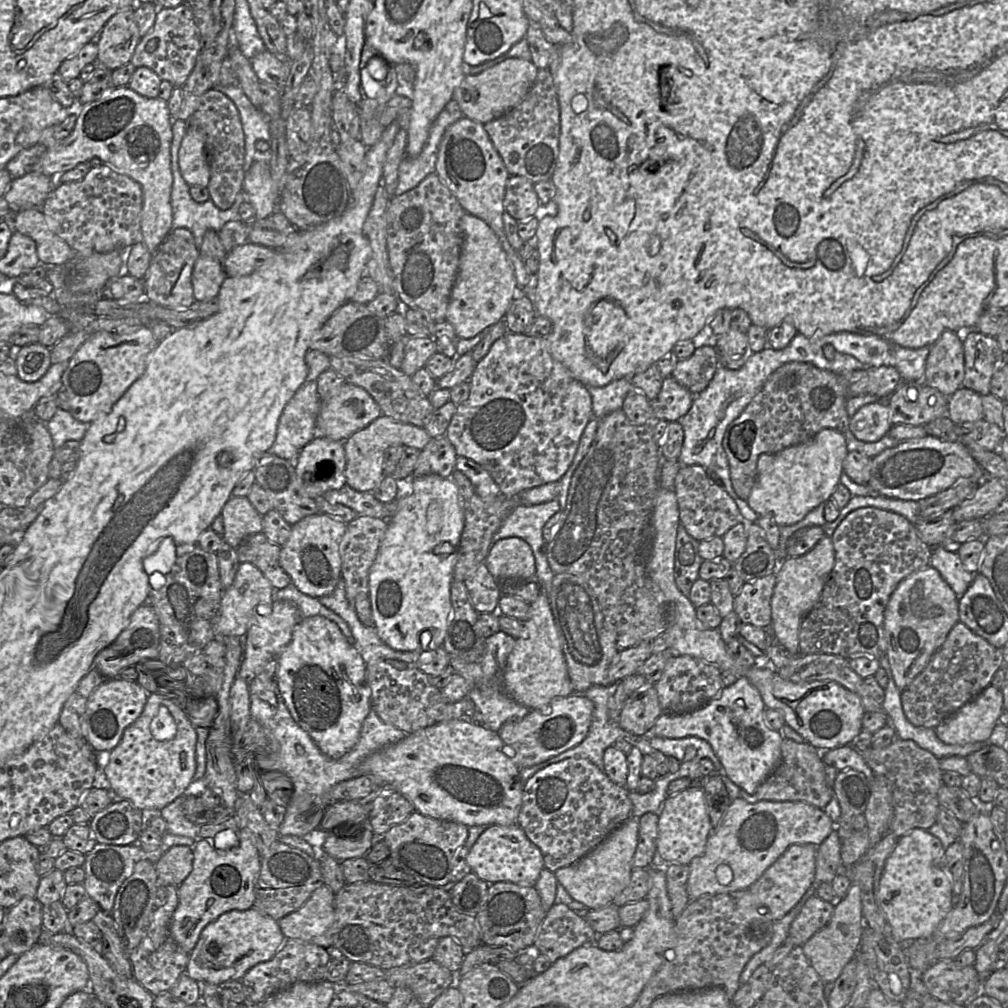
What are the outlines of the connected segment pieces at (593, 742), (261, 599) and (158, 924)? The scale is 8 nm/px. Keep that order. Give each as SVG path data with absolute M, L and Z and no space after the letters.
M610 684L608 687L593 685L590 688L588 688L584 693L576 693L576 694L583 694L589 700L591 700L594 705L592 721L588 733L584 738L584 740L579 744L577 744L576 746L565 750L564 752L558 754L557 756L549 758L547 760L547 765L562 761L569 757L578 757L578 758L588 759L599 769L604 771L603 755L606 748L613 745L615 741L618 740L619 738L625 738L629 740L633 745L634 741L636 741L636 739L639 738L638 736L642 736L642 735L634 735L622 729L618 723L618 720L612 720L609 717L608 701L609 698L614 693L614 689L615 689L615 684Z
M240 563L232 585L223 591L220 609L213 623L215 637L243 637L250 619L259 604L271 603L275 588L264 574L252 563Z
M167 885L165 887L166 903L154 910L146 935L129 955L132 977L153 996L169 991L178 978L185 973L190 954L174 941L170 933L172 916L178 906L178 886Z

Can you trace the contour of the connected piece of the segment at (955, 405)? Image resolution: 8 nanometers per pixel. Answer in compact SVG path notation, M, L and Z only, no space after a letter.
M960 387L948 397L946 415L956 425L983 419L981 395L971 389Z

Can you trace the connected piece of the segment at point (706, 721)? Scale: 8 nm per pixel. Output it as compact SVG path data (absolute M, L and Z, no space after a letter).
M741 676L731 686L723 687L718 696L702 708L684 714L662 713L649 731L658 737L696 736L706 740L723 765L726 776L746 793L753 794L781 761L784 737L780 731L767 726L766 709L758 689Z

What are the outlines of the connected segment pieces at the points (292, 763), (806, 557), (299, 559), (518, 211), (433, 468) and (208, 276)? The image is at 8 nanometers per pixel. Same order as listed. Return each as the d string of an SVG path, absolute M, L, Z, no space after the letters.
M276 675L273 681L273 689L276 695L276 705L271 705L256 694L250 692L250 717L262 725L273 737L273 749L266 755L265 772L285 771L292 780L292 796L287 803L287 813L278 833L280 836L303 836L307 838L308 830L312 825L319 825L321 822L321 808L326 802L326 790L332 784L346 781L360 776L360 764L371 754L402 740L407 734L402 730L382 721L377 713L371 709L365 718L359 739L352 749L337 759L324 755L310 735L292 718L287 709L276 683Z
M825 535L810 551L789 557L776 570L776 585L771 600L770 632L776 642L792 654L799 654L799 630L802 621L821 597L823 588L835 564L832 536Z
M323 513L306 516L292 525L288 540L281 546L280 565L299 591L317 599L333 592L341 576L340 543L346 526Z
M510 175L503 203L504 209L517 221L533 218L539 206L534 184L524 176Z
M445 434L433 437L420 451L412 476L415 478L437 474L449 478L455 470L457 456L453 445Z
M199 255L192 271L192 287L197 302L218 296L220 287L227 277L223 262L205 255Z

